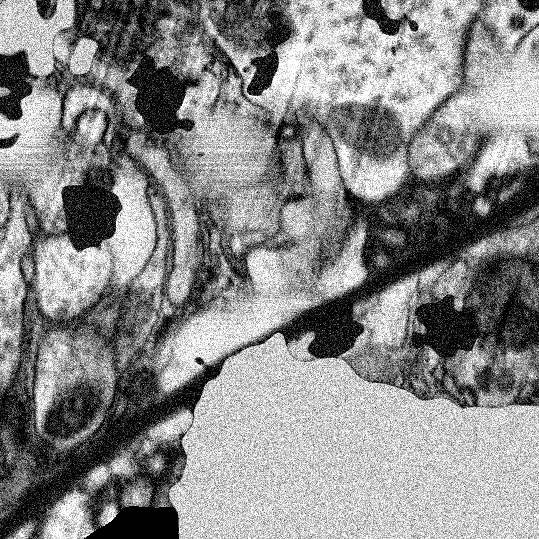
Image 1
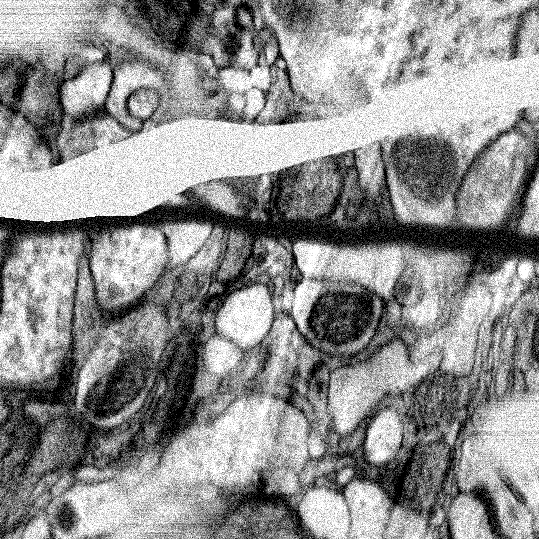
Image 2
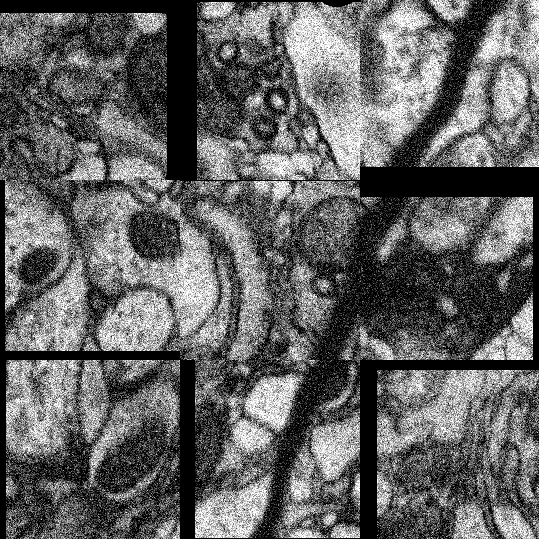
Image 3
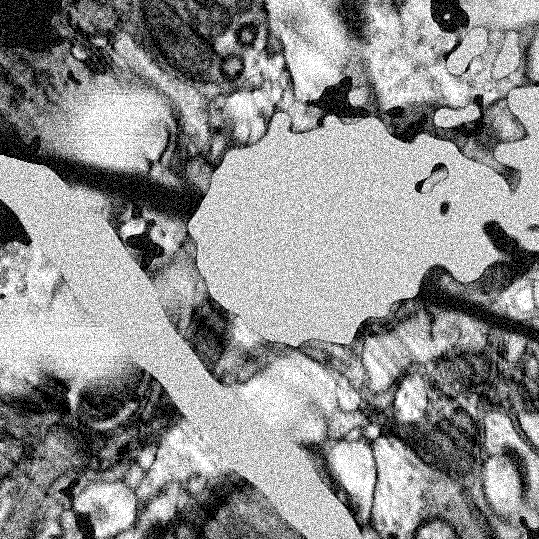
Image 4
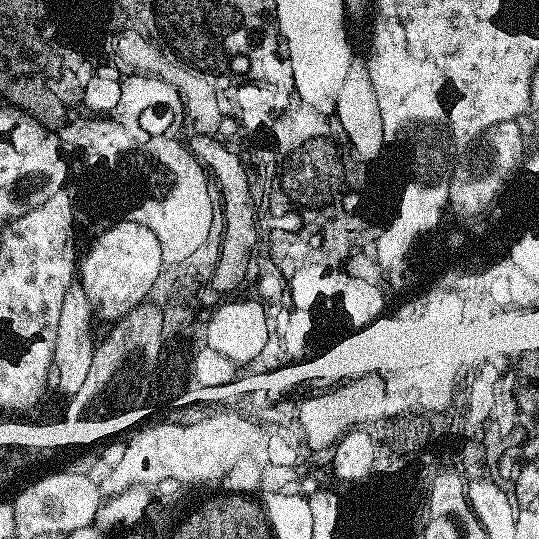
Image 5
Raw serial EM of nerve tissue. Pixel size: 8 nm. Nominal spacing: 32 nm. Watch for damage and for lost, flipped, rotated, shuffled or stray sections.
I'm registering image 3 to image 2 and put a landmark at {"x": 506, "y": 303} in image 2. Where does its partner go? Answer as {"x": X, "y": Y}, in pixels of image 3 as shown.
{"x": 499, "y": 385}

